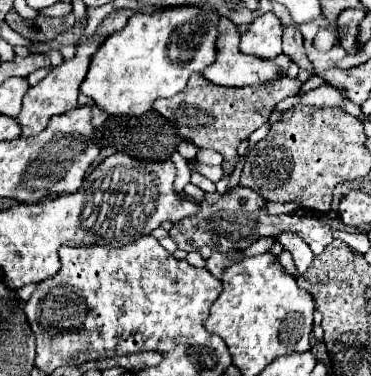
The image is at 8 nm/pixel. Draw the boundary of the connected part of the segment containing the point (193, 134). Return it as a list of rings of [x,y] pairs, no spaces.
[[[201,73],[191,75],[187,87],[169,97],[169,99],[157,99],[153,103],[153,109],[159,111],[163,117],[173,121],[179,135],[185,141],[195,143],[197,147],[207,147],[219,151],[225,161],[233,161],[235,167],[241,163],[241,155],[237,153],[237,145],[241,139],[249,137],[255,129],[259,129],[273,111],[275,103],[279,103],[285,97],[297,95],[301,87],[299,79],[281,77],[275,79],[271,85],[255,85],[255,87],[221,87],[211,81],[207,81]]]

